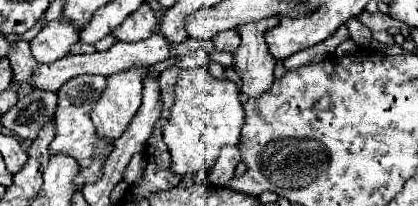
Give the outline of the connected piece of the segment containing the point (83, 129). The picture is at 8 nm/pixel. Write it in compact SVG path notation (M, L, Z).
M82 74L82 76L76 76L74 80L68 80L58 90L58 110L56 110L56 118L54 118L56 136L50 142L50 154L52 156L56 156L56 154L72 156L78 162L78 174L74 178L76 190L82 190L86 184L92 184L102 176L102 166L114 148L113 143L96 134L96 128L90 120L94 98L98 98L102 94L104 86L106 86L106 76Z

